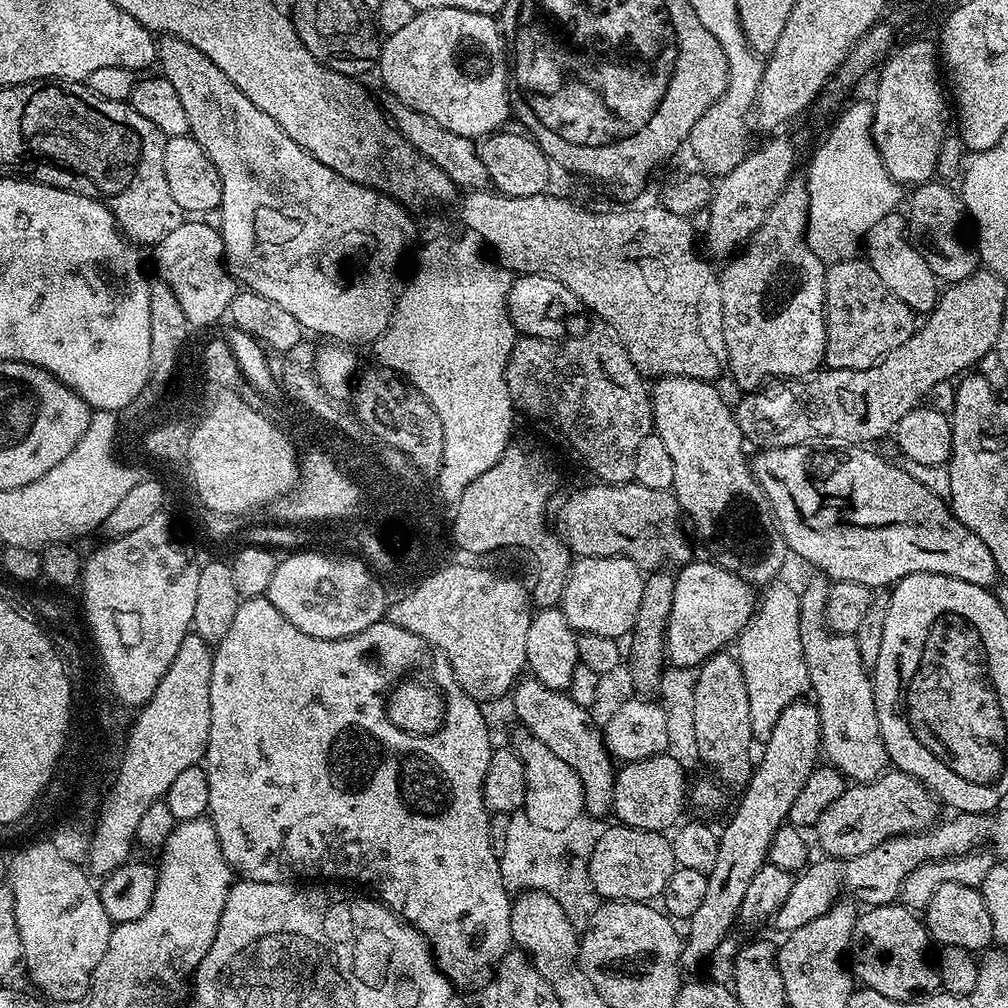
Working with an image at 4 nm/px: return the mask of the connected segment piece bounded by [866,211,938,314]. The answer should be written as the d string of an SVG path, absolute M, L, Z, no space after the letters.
M899 211L886 214L882 222L874 222L874 226L870 226L866 237L866 259L871 264L874 274L882 278L886 290L902 298L902 302L906 302L906 306L910 306L913 312L927 314L936 307L936 275L934 270L930 270L930 266L926 266L926 258L922 258L922 254L912 245L905 217Z

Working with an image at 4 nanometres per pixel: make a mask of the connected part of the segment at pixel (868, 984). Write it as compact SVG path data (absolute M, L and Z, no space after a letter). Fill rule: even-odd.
M900 902L877 904L857 915L848 952L851 971L863 987L878 990L891 1000L919 1000L940 988L940 973L933 953L928 953L928 929L916 916L913 909Z

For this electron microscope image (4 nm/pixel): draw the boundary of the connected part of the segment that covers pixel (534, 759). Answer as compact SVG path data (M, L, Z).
M521 731L519 735L516 744L514 743L514 751L524 767L526 790L522 810L526 817L539 829L550 831L560 831L570 822L581 819L584 812L584 791L578 774L574 774L574 770L570 770L570 766L566 766L566 762L562 762L558 754L553 754L550 746L542 746L538 738L526 731Z

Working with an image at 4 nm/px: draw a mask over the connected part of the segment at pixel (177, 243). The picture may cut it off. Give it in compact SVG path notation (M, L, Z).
M200 218L189 219L178 230L166 234L162 242L155 245L156 268L159 279L174 290L174 298L182 305L182 314L186 314L193 329L204 328L207 324L216 324L225 319L231 306L231 300L238 291L237 281L226 267L224 243L220 229L211 229Z

